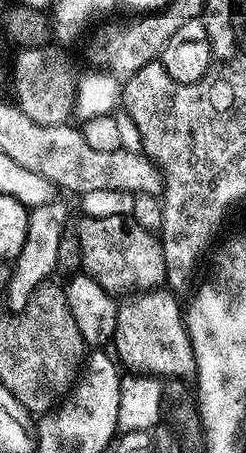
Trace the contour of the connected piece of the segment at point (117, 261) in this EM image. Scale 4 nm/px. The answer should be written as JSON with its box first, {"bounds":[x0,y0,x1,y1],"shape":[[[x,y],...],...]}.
{"bounds":[77,217,166,299],"shape":[[[85,217],[82,222],[77,237],[81,240],[84,272],[110,297],[133,299],[138,295],[160,290],[166,284],[164,247],[144,225],[137,224],[136,220],[129,217]]]}

